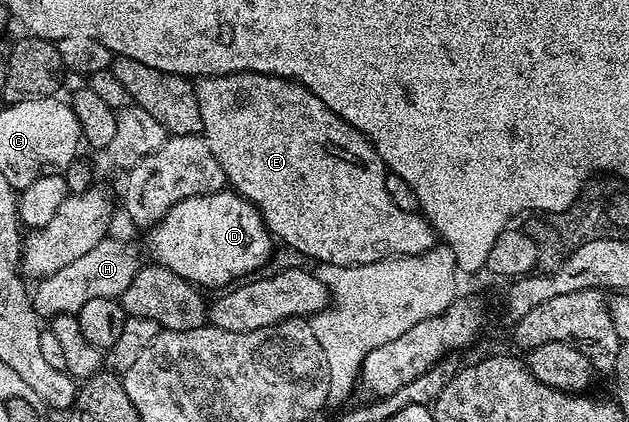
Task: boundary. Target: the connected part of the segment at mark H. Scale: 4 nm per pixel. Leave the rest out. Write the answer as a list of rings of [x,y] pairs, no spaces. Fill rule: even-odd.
[[[113,236],[106,237],[105,241],[95,244],[91,252],[86,252],[84,256],[79,256],[72,264],[67,264],[67,268],[59,268],[51,276],[40,279],[36,283],[37,291],[32,291],[31,297],[33,307],[38,315],[52,320],[57,314],[78,314],[87,304],[87,300],[96,298],[116,298],[120,299],[123,292],[135,280],[139,269],[137,258],[121,242],[116,242]]]

